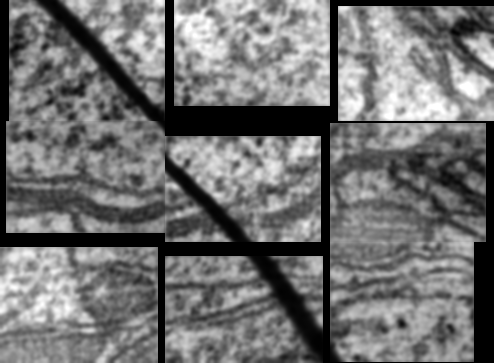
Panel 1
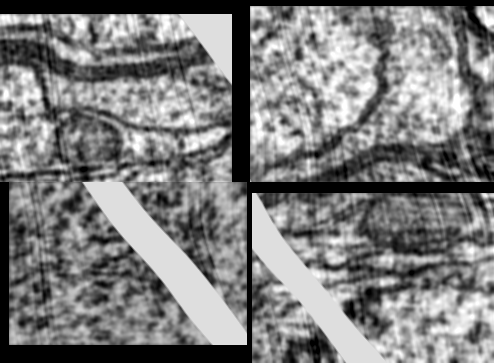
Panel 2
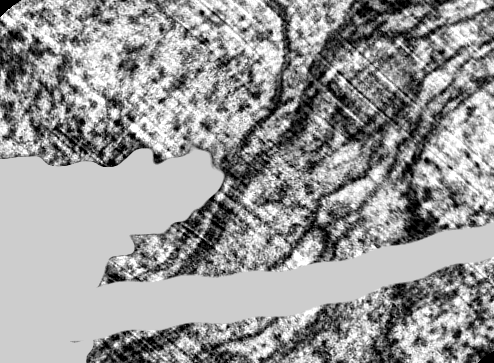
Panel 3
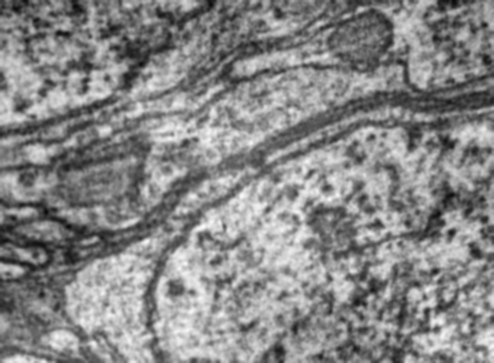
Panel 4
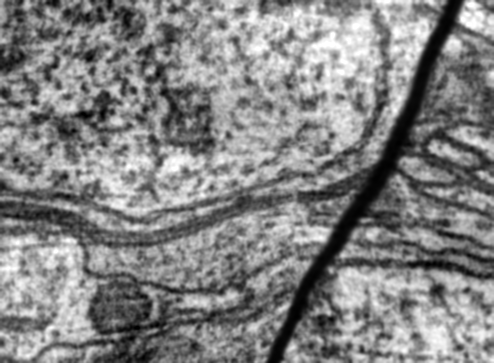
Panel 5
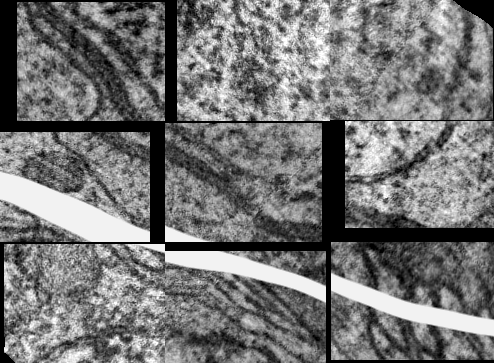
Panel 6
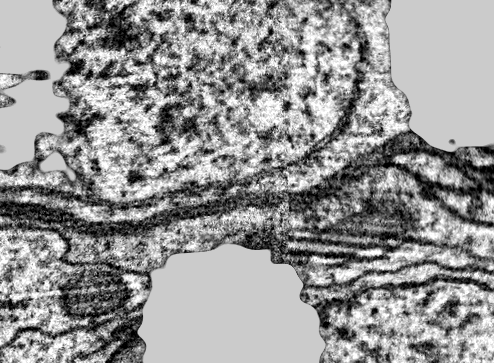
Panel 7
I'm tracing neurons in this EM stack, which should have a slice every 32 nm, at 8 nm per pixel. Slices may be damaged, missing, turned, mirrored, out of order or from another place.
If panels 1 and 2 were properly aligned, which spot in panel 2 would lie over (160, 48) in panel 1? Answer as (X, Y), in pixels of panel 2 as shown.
(189, 190)

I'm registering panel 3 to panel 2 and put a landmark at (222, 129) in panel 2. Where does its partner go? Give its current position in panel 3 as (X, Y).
(317, 230)

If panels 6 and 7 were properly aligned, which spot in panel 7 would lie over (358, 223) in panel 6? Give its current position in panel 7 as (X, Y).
(369, 167)

